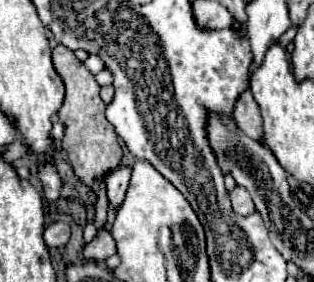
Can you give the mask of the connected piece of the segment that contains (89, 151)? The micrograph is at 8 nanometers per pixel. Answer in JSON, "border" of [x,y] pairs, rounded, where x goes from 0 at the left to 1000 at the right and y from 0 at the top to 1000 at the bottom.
{"border":[[[178,160],[166,174],[166,223],[210,301],[210,351],[185,394],[191,429],[210,443],[210,479],[197,493],[197,528],[217,543],[236,613],[274,649],[293,656],[312,628],[350,613],[382,585],[389,521],[376,507],[369,457],[331,415],[331,365],[318,351],[318,301],[299,266],[268,238],[261,216],[242,209],[236,181],[204,160]]]}

